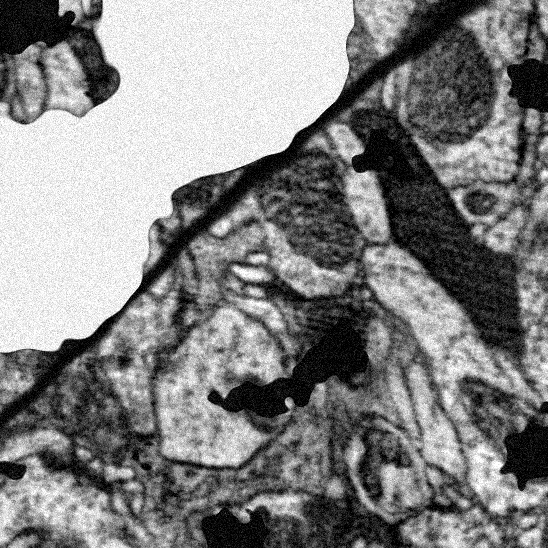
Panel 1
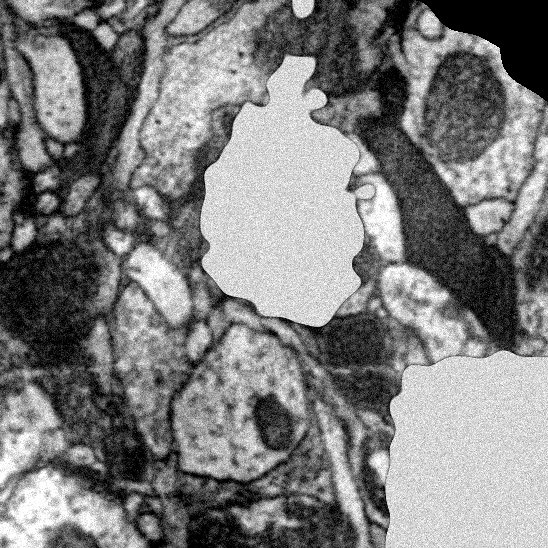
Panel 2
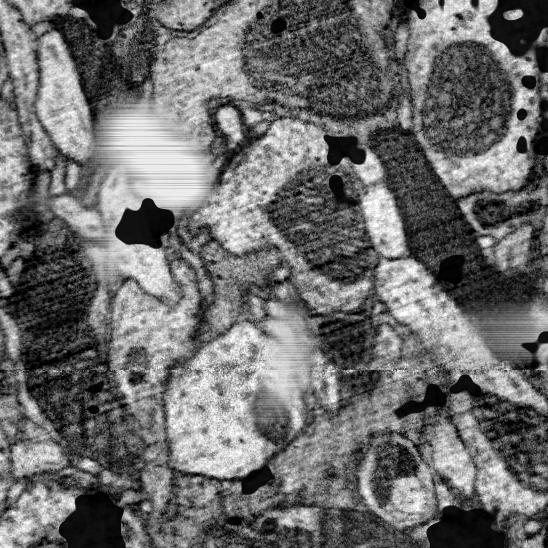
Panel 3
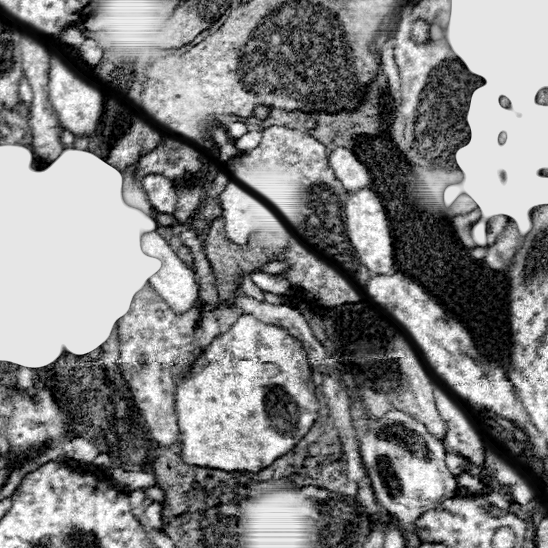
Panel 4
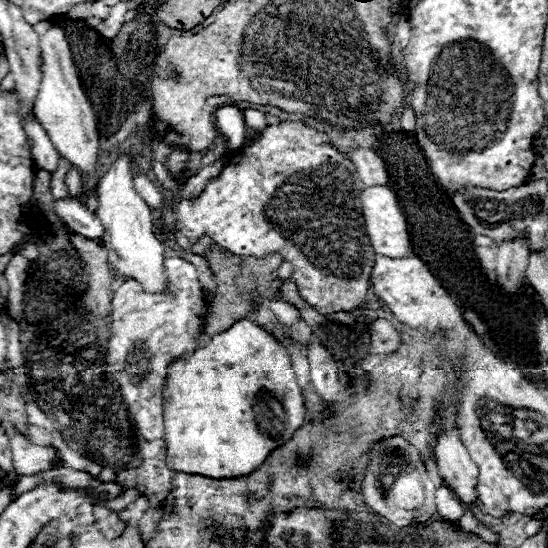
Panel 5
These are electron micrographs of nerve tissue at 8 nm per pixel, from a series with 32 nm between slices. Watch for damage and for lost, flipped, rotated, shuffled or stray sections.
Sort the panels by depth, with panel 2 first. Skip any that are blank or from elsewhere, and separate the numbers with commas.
2, 4, 1, 3, 5

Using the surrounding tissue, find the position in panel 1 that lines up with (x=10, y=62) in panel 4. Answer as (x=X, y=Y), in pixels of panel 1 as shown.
(x=4, y=87)

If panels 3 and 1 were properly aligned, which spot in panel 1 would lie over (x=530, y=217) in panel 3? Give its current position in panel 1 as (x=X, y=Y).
(x=520, y=206)

